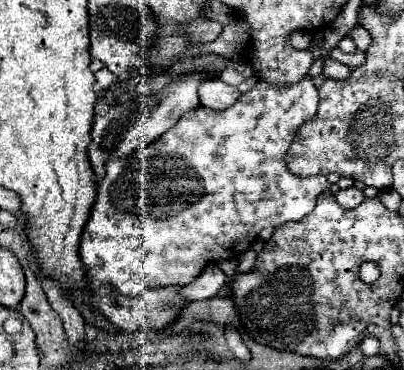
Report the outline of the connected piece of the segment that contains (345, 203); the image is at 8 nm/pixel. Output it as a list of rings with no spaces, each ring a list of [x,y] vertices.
[[[349,187],[349,189],[339,189],[337,195],[335,195],[335,199],[337,199],[337,203],[343,209],[353,209],[353,207],[357,207],[365,199],[365,195],[357,187]]]

